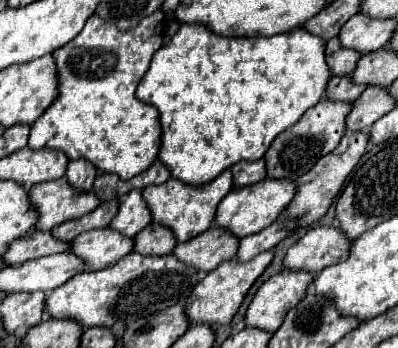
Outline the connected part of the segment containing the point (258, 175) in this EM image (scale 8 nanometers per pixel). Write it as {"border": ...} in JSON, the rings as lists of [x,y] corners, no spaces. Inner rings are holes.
{"border":[[[264,159],[262,161],[238,161],[232,167],[232,175],[234,175],[234,187],[246,187],[246,185],[258,183],[266,177]]]}

